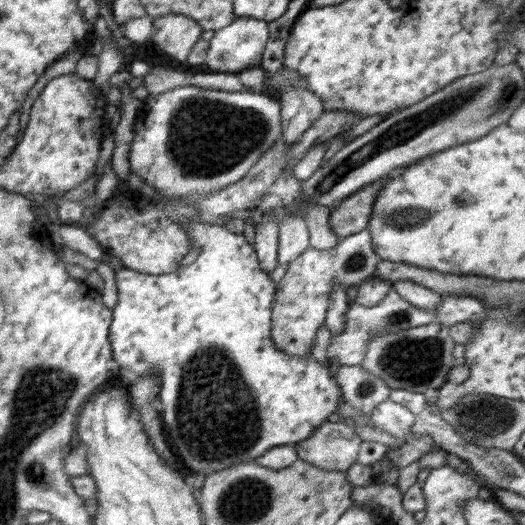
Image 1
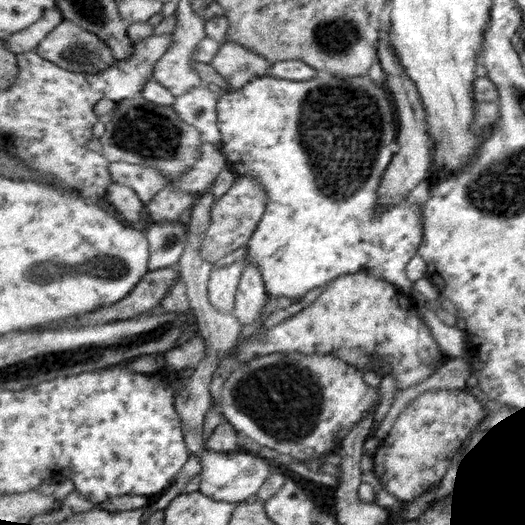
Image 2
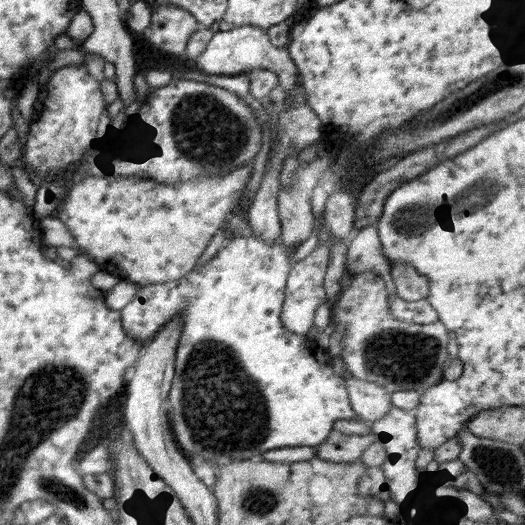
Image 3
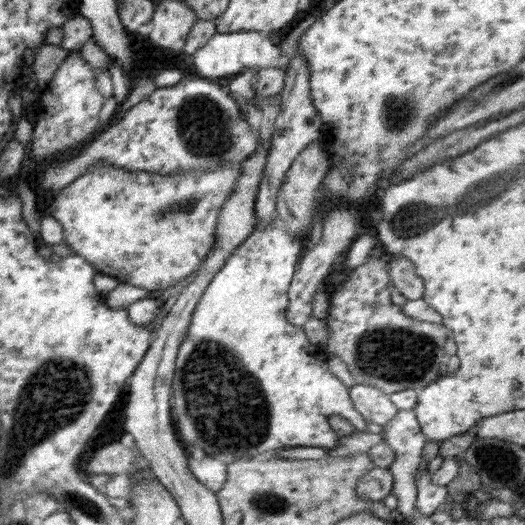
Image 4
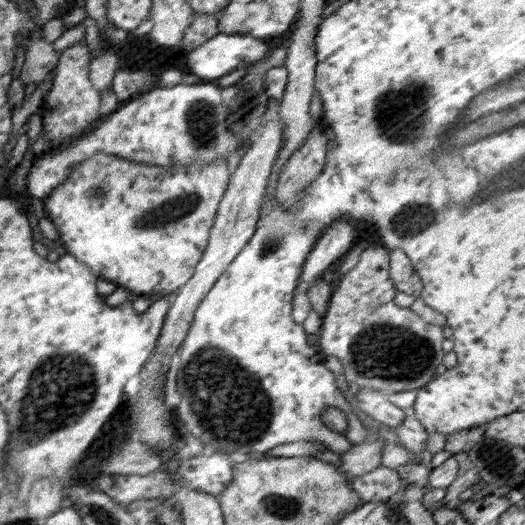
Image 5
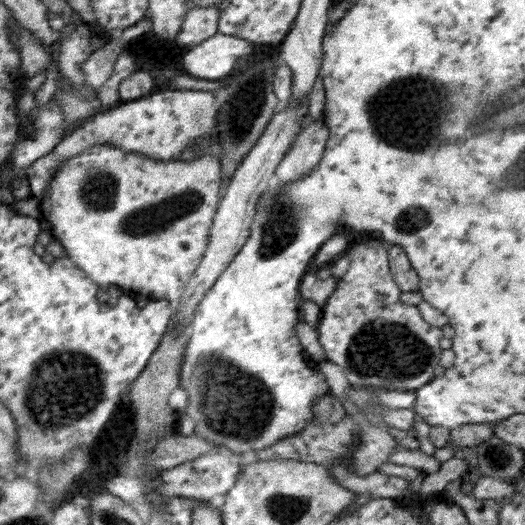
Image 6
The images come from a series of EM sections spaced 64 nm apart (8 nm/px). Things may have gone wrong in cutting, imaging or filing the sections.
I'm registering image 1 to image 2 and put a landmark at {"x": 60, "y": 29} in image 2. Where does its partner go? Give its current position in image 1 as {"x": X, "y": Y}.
{"x": 518, "y": 437}

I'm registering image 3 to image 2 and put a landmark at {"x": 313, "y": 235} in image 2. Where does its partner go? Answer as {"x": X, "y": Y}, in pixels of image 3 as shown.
{"x": 221, "y": 302}

